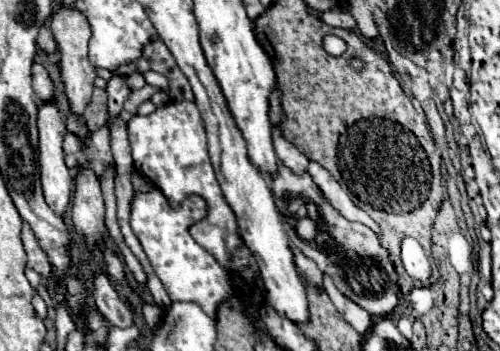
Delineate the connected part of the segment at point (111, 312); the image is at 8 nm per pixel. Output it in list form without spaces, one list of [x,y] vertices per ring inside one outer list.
[[[94,272],[92,274],[92,284],[94,284],[94,290],[92,290],[92,296],[94,296],[94,302],[96,302],[96,308],[100,310],[100,314],[112,324],[112,326],[118,326],[118,328],[128,328],[134,324],[132,320],[132,312],[130,308],[118,298],[118,292],[112,288],[112,284],[108,282],[108,278],[100,272]]]

